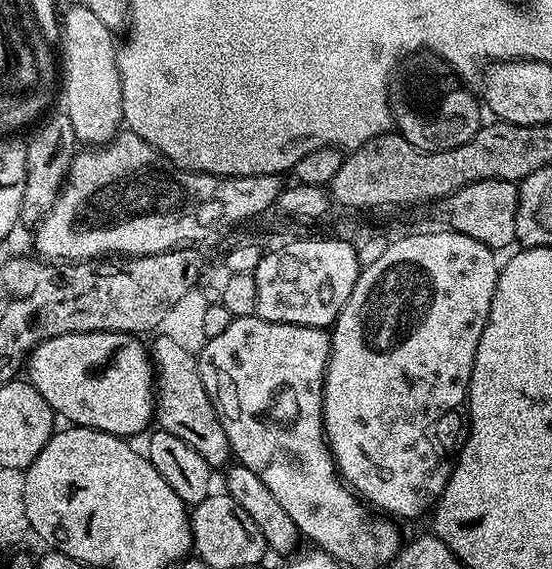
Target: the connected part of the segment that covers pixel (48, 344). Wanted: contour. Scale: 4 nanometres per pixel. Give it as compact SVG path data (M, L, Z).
M117 330L54 336L38 343L35 350L28 355L26 378L40 393L42 400L46 400L46 404L50 404L50 408L59 417L61 414L68 418L64 420L71 425L89 426L128 440L131 439L131 434L143 435L154 422L154 367L149 347L140 342L143 341L139 337L120 334Z

